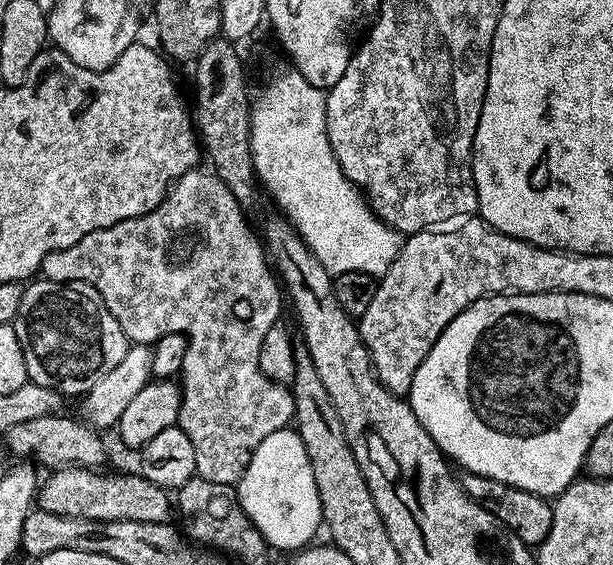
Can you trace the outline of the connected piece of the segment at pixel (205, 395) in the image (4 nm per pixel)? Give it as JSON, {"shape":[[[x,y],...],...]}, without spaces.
{"shape":[[[200,166],[189,168],[187,172],[177,176],[174,183],[169,187],[168,195],[165,196],[164,201],[154,210],[150,210],[138,218],[130,218],[126,222],[118,222],[109,228],[94,230],[94,234],[86,234],[86,238],[74,242],[74,246],[70,246],[66,250],[58,250],[57,252],[46,254],[46,258],[40,267],[40,272],[45,280],[53,280],[63,284],[83,282],[90,285],[94,290],[98,290],[102,302],[106,302],[110,314],[114,314],[118,326],[122,326],[122,330],[128,335],[129,341],[132,344],[152,346],[166,334],[174,334],[175,332],[180,332],[188,337],[182,375],[178,380],[178,387],[180,389],[180,419],[178,426],[184,431],[186,438],[190,438],[190,442],[194,442],[196,475],[210,482],[235,485],[239,481],[240,475],[246,470],[246,466],[252,457],[252,452],[260,445],[262,438],[270,438],[270,434],[274,434],[280,428],[289,427],[293,423],[296,407],[294,406],[294,398],[291,391],[285,385],[275,384],[260,369],[262,338],[266,338],[266,330],[270,330],[270,326],[274,326],[281,319],[281,281],[278,279],[277,273],[274,271],[273,265],[266,255],[266,248],[262,243],[261,237],[257,233],[256,236],[252,233],[252,228],[248,225],[247,218],[244,217],[246,215],[245,209],[234,198],[234,194],[226,186],[226,182],[218,179],[215,172],[211,170],[203,172],[202,169],[203,167]]]}

